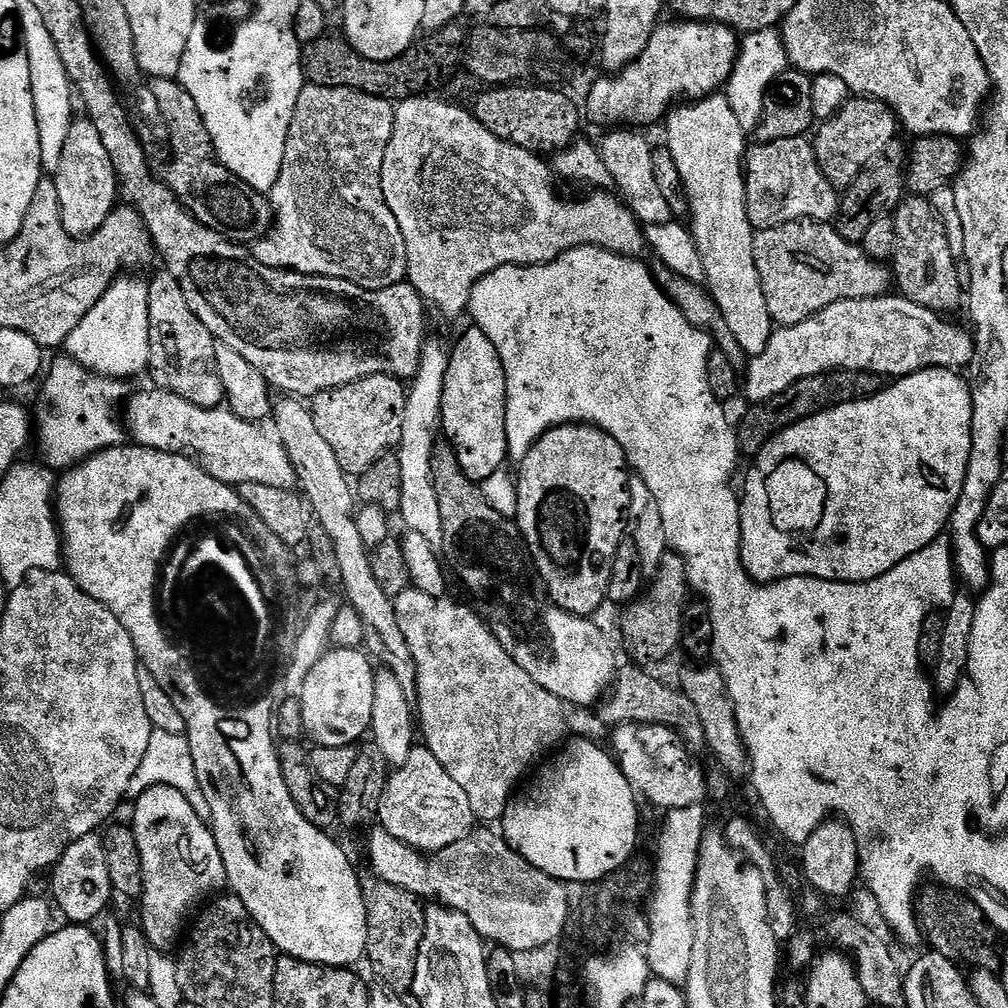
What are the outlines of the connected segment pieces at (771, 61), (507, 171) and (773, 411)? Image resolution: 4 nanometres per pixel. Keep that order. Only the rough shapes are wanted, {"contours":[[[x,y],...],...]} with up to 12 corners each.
{"contours":[[[776,28],[747,33],[726,83],[738,126],[755,133],[768,87],[789,67]],[[428,94],[395,105],[382,194],[407,283],[467,313],[502,266],[640,258],[619,195]],[[823,372],[738,420],[741,453],[834,406],[870,398],[881,377]]]}

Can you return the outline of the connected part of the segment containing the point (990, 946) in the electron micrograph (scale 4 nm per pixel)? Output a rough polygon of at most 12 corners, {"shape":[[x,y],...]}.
{"shape":[[921,887],[916,925],[931,951],[999,969],[998,933],[970,897]]}

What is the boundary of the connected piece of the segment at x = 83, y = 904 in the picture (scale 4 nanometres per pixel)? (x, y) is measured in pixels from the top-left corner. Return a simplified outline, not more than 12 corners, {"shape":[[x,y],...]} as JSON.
{"shape":[[99,835],[78,838],[51,869],[65,921],[88,926],[114,900]]}

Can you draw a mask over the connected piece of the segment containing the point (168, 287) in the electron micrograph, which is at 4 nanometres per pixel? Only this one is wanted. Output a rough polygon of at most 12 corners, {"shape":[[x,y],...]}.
{"shape":[[166,270],[148,280],[152,384],[225,403],[216,337]]}

